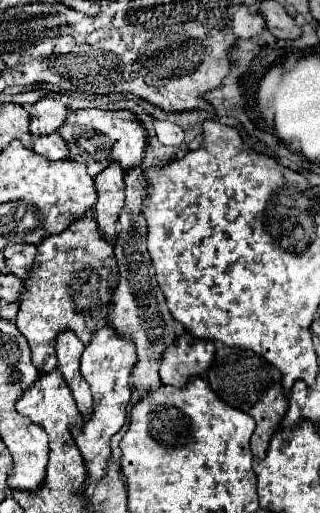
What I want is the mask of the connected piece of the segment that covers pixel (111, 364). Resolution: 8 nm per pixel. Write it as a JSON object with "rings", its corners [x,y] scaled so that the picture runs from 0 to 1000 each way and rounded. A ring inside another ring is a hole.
{"rings":[[[322,635],[272,671],[259,698],[253,698],[253,729],[266,733],[272,749],[284,752],[291,764],[291,811],[278,811],[259,830],[228,830],[228,854],[234,865],[272,904],[272,936],[266,936],[266,951],[278,951],[291,940],[316,936],[334,924],[334,893],[347,885],[341,873],[341,858],[353,846],[366,846],[378,838],[378,830],[391,827],[391,799],[397,788],[409,780],[409,752],[403,752],[403,737],[409,737],[409,721],[416,710],[428,706],[422,694],[422,678],[409,674],[416,667],[366,655],[359,647],[347,647],[341,635]]]}

